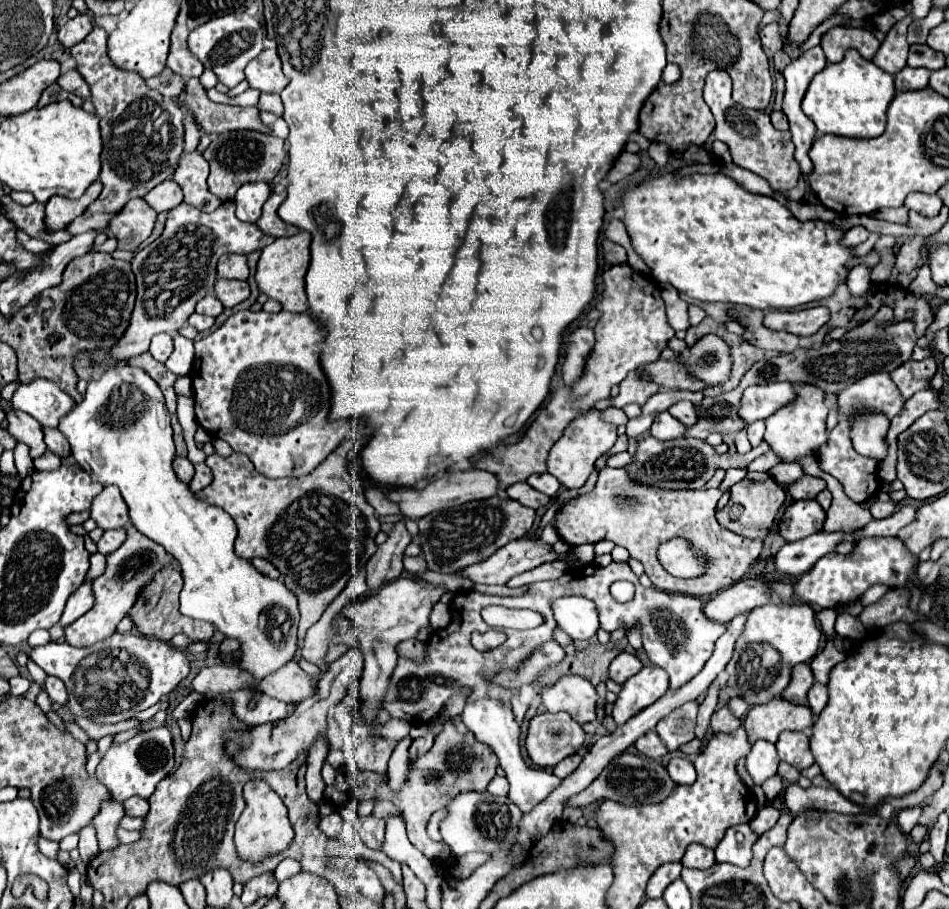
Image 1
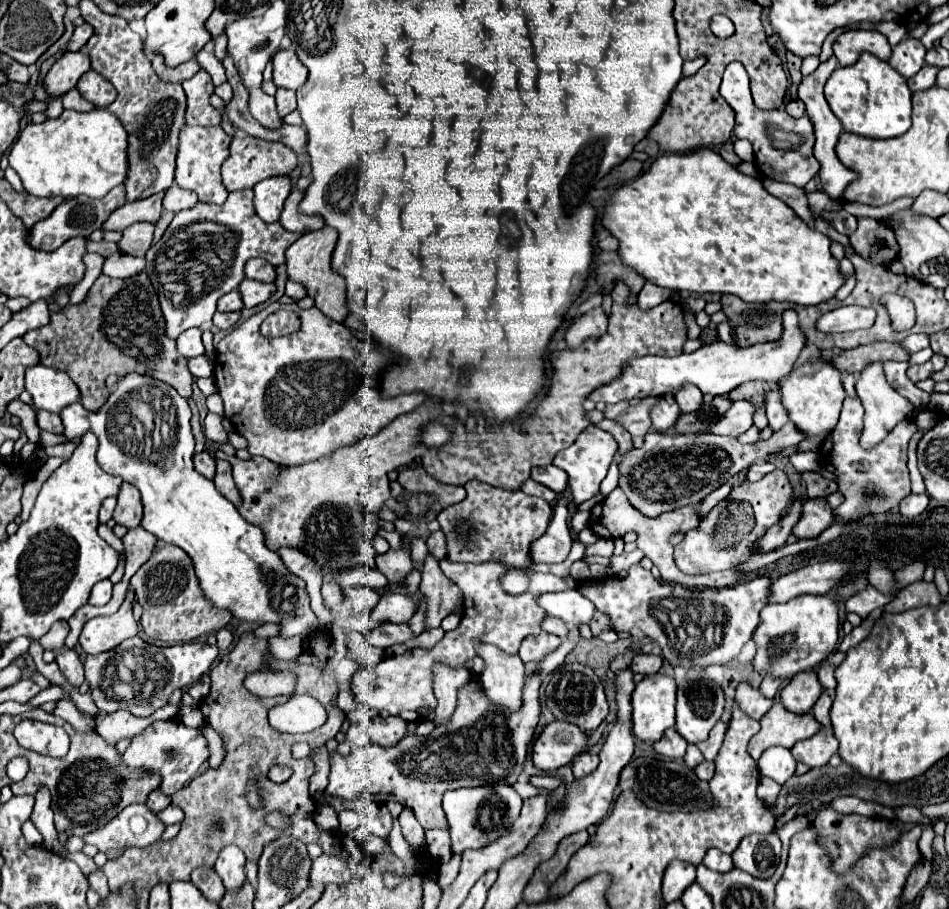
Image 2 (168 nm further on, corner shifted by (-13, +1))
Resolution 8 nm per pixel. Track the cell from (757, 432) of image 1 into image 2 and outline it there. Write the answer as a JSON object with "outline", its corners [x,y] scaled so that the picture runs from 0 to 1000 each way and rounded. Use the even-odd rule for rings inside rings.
{"outline":[[[811,432],[807,446],[807,459],[809,459],[809,470],[813,470],[813,474],[820,474],[830,465],[828,452],[822,443],[822,432]]]}

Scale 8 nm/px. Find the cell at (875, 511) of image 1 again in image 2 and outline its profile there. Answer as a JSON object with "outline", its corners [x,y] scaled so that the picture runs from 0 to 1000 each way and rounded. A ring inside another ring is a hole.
{"outline":[[[959,542],[957,547],[953,547],[953,551],[948,551],[948,567],[961,571],[961,569],[969,567],[976,558],[978,558],[978,545]]]}

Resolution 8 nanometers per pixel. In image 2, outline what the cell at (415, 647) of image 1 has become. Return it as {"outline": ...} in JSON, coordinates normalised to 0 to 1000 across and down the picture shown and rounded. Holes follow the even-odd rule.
{"outline":[[[400,688],[388,699],[390,710],[400,714],[413,712],[417,707],[430,707],[434,703],[436,703],[436,696],[432,694],[430,688]]]}

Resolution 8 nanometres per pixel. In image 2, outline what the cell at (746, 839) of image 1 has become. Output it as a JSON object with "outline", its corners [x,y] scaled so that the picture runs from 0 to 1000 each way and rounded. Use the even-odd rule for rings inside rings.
{"outline":[[[818,914],[809,919],[788,919],[780,925],[780,932],[771,938],[773,954],[801,965],[809,967],[816,960],[816,945],[818,952],[822,949],[822,923]]]}

